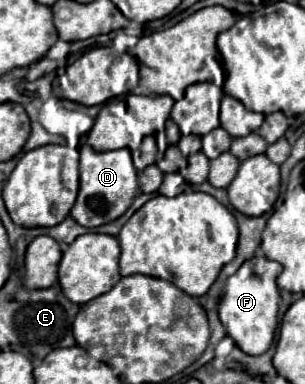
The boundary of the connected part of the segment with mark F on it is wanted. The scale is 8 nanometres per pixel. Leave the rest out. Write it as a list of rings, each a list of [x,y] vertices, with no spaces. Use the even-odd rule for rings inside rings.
[[[253,256],[243,266],[227,278],[223,288],[223,296],[219,300],[219,318],[227,330],[227,334],[235,340],[235,344],[251,356],[259,356],[269,350],[275,338],[277,316],[279,316],[280,290],[277,286],[277,276],[283,266],[279,262],[267,260],[263,256]]]

